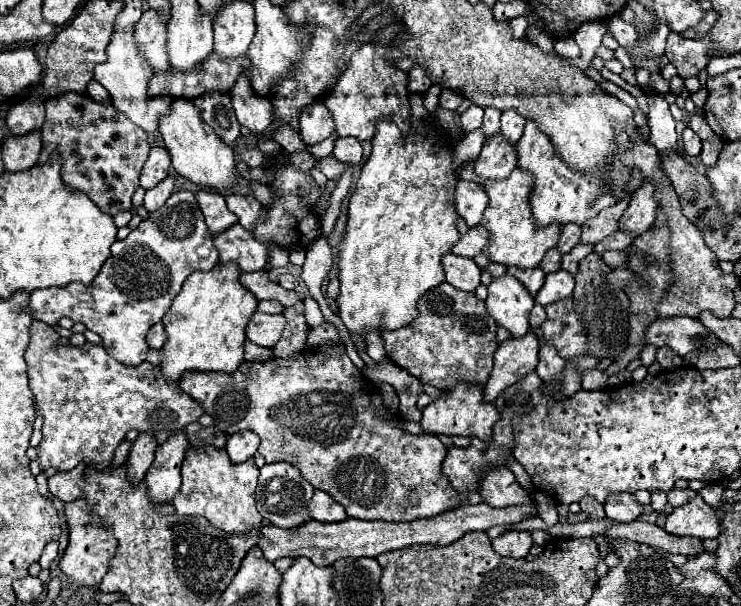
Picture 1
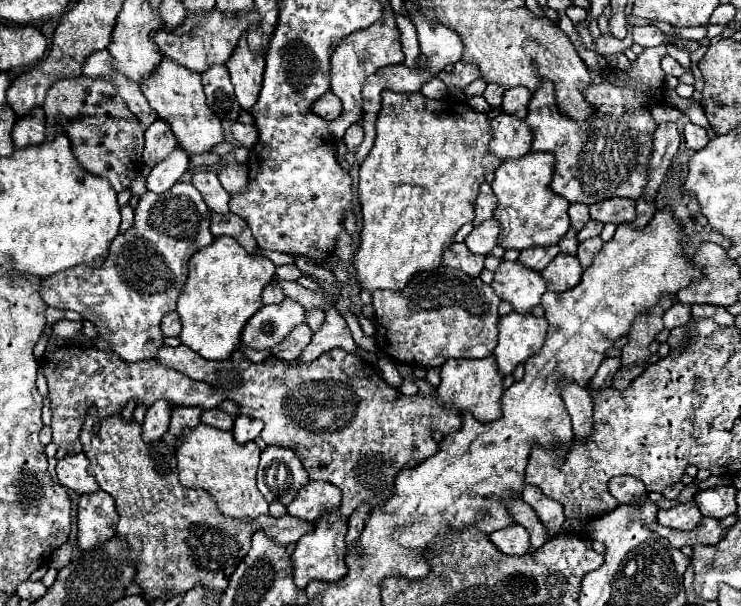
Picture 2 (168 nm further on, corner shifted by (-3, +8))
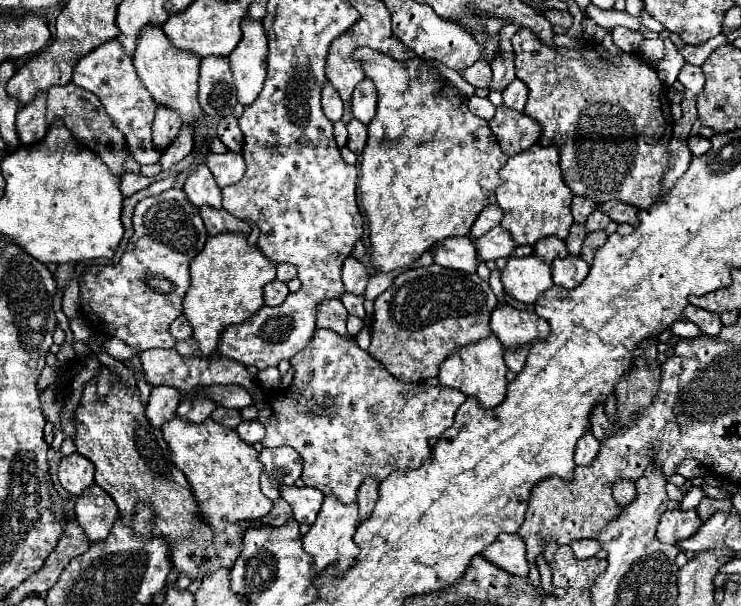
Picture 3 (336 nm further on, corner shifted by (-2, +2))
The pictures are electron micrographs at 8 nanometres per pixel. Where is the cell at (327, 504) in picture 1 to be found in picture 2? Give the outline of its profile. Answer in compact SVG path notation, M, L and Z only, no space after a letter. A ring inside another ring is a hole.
M308 481L298 491L294 501L288 505L288 515L304 521L314 521L316 517L322 515L322 511L338 505L340 505L340 493L334 485L324 481Z

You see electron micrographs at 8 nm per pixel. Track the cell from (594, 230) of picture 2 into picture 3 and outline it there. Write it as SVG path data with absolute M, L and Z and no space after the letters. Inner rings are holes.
M595 209L595 211L589 215L585 227L587 227L589 233L593 233L593 231L601 231L601 229L605 229L605 227L609 225L609 221L611 221L611 219L609 219L605 213L601 213L601 211Z

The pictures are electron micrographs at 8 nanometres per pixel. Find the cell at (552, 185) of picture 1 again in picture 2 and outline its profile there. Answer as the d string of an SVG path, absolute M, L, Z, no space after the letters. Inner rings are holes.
M660 45L660 47L652 47L652 49L644 49L644 51L638 55L638 59L632 61L632 69L622 73L624 79L630 81L630 85L610 83L606 77L602 77L600 83L590 83L582 95L584 95L584 99L590 103L590 107L592 107L592 115L590 115L584 123L578 123L578 121L574 121L574 119L562 115L562 113L558 111L558 105L556 105L554 83L552 83L552 81L544 81L544 79L540 81L540 87L534 91L534 95L532 95L532 99L530 99L526 123L528 123L528 127L534 131L534 143L532 143L532 149L534 149L534 151L550 151L550 153L554 153L554 157L556 157L556 171L554 171L554 179L552 179L552 185L550 185L554 193L562 195L562 197L568 199L570 203L586 203L586 205L592 205L592 203L598 203L598 201L606 201L606 199L610 199L610 197L638 199L638 197L644 193L644 187L646 187L646 183L648 183L648 167L650 167L650 153L652 153L652 135L654 135L654 131L656 131L656 127L658 127L658 123L656 123L656 121L652 119L652 115L650 115L650 109L652 109L654 105L658 105L660 99L662 99L662 88L665 87L665 73L662 70L662 67L660 67L660 57L664 57L664 55L666 55L666 47L664 47L664 45Z

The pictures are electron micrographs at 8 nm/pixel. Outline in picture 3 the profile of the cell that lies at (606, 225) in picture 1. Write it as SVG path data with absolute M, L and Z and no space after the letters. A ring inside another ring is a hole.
M609 201L601 205L601 211L605 211L611 221L615 223L629 223L629 225L637 225L637 207L621 203L621 201Z

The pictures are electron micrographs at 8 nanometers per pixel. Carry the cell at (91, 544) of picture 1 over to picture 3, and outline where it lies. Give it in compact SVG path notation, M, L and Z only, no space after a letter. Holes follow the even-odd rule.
M91 485L87 491L83 491L83 495L77 497L75 513L77 523L81 525L91 543L105 539L115 519L119 517L115 501L99 485Z

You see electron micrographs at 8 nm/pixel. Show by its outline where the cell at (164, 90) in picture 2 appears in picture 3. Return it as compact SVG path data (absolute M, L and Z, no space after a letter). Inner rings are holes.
M147 27L143 29L137 51L133 55L135 71L145 85L145 89L151 93L153 101L161 107L169 107L179 113L183 123L189 123L193 129L201 125L205 113L201 111L201 105L197 101L197 81L199 81L199 57L189 51L173 49L169 39L163 35L161 27Z

